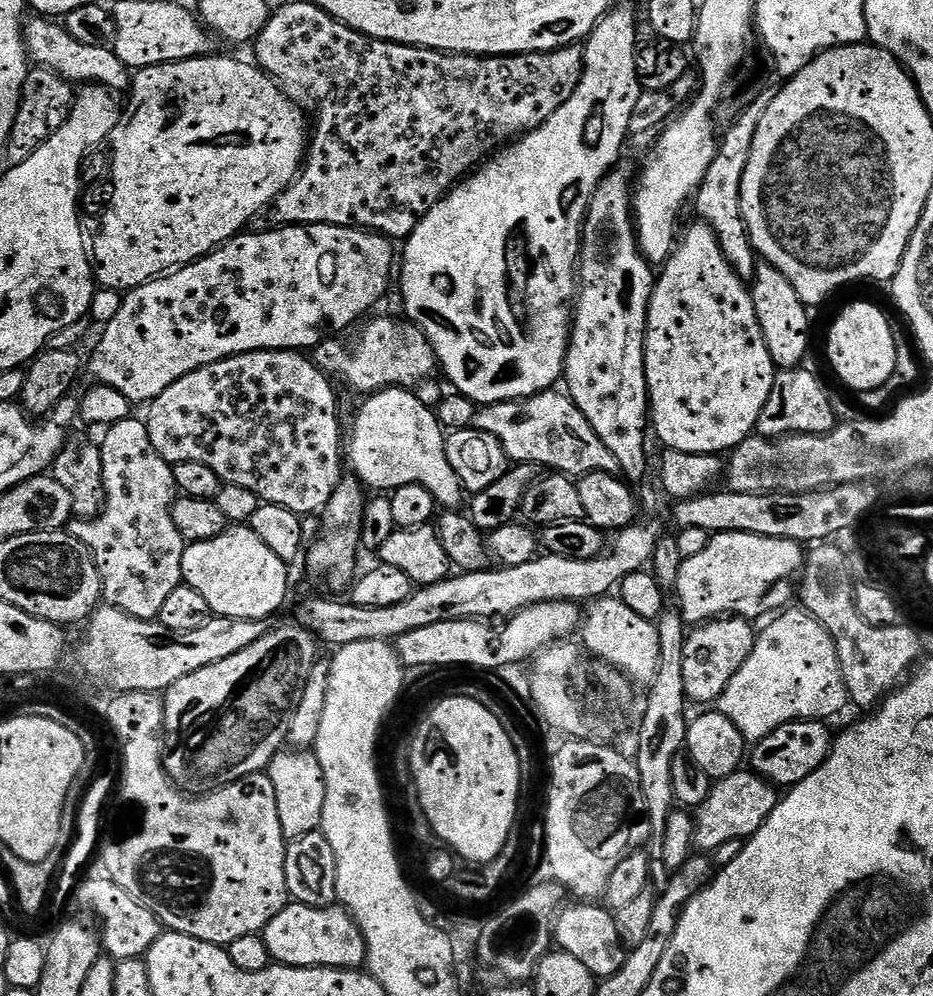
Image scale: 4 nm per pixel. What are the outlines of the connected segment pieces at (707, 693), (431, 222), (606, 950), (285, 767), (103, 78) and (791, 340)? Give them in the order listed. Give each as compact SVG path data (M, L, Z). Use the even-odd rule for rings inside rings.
M717 618L693 627L687 633L682 654L682 678L686 682L686 697L700 706L719 701L722 690L730 678L746 662L756 645L757 633L753 625L743 618Z
M628 4L613 7L596 23L591 36L583 45L584 73L580 75L574 94L542 126L533 132L501 147L491 158L485 159L467 178L460 181L448 195L443 196L428 213L421 218L418 226L409 234L404 248L404 265L399 265L400 296L404 299L403 315L424 331L424 337L436 355L437 365L448 375L447 383L453 384L459 395L470 398L477 406L497 404L507 400L525 400L539 392L549 391L555 380L564 375L564 359L568 349L568 337L572 331L574 315L573 300L578 291L578 261L580 259L580 232L584 228L584 215L588 212L588 202L601 180L617 165L616 158L624 148L624 139L629 139L630 116L641 96L640 80L636 76L634 58L638 47L636 40L636 16Z
M572 902L561 907L554 917L552 925L552 939L559 951L571 954L578 958L586 970L597 978L607 978L618 974L622 970L626 959L626 945L618 933L616 933L615 915L607 907L596 902Z
M281 750L269 762L266 774L270 782L274 782L274 798L278 802L278 818L285 837L294 841L302 834L317 831L326 806L326 782L315 751Z
M32 18L24 26L24 50L33 65L49 68L69 82L84 80L88 84L99 84L109 90L127 89L130 84L130 70L111 47L85 46L78 38L70 38L63 23L52 18Z
M763 262L757 263L756 277L750 281L754 310L758 314L758 326L766 338L770 358L777 369L796 368L803 365L804 355L808 352L808 312L809 309L798 298L794 286L774 266Z

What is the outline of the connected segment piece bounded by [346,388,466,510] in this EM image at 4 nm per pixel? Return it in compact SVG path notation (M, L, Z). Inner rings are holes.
M386 388L363 403L352 420L352 433L346 436L347 455L376 456L378 467L396 472L395 487L421 484L434 494L441 509L459 509L466 493L454 466L450 466L450 458L446 458L446 432L437 422L435 411L422 406L415 391L407 388Z

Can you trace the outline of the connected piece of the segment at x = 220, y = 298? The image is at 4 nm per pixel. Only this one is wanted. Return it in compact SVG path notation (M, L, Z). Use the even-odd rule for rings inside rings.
M289 224L287 226L273 227L273 232L252 232L233 236L227 244L221 244L214 252L208 253L200 260L192 264L183 265L155 280L131 289L123 297L121 309L114 315L112 321L103 325L100 341L92 352L92 361L87 361L86 368L93 372L95 378L101 384L107 384L109 388L118 390L133 405L144 406L156 400L162 390L174 386L178 378L190 374L207 364L213 364L219 360L225 360L228 356L237 356L240 352L275 352L277 350L312 350L321 343L325 335L324 323L332 328L340 330L352 325L368 310L372 309L388 290L390 274L394 272L393 243L380 233L371 229L350 228L334 226L333 224Z

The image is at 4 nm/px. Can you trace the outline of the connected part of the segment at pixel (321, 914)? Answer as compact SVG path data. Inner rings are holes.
M288 903L262 933L273 961L288 968L354 968L365 963L368 951L356 920L343 906L315 908Z

